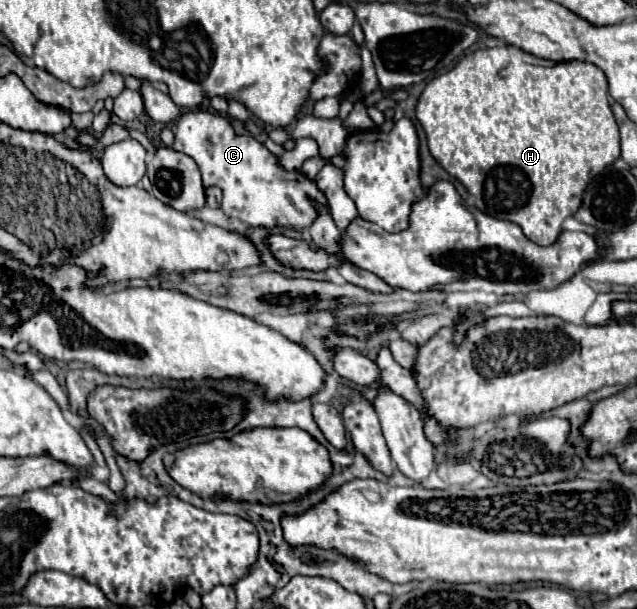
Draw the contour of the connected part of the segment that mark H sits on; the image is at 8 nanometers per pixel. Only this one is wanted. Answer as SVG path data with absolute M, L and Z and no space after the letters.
M505 45L505 47L493 47L493 49L479 49L473 53L467 53L463 61L459 61L451 71L431 79L427 87L423 89L419 103L417 103L417 119L423 125L429 141L429 151L431 155L441 163L441 167L455 179L463 183L463 187L475 197L475 207L483 211L485 215L491 215L495 219L505 219L511 223L517 223L525 237L531 239L537 245L553 245L559 241L561 235L561 225L567 217L575 215L577 209L581 207L583 195L591 179L601 173L607 165L615 163L621 157L621 147L619 147L619 127L615 123L613 111L607 101L607 77L605 73L587 61L567 61L567 63L555 63L547 61L541 57L535 57L515 45Z

